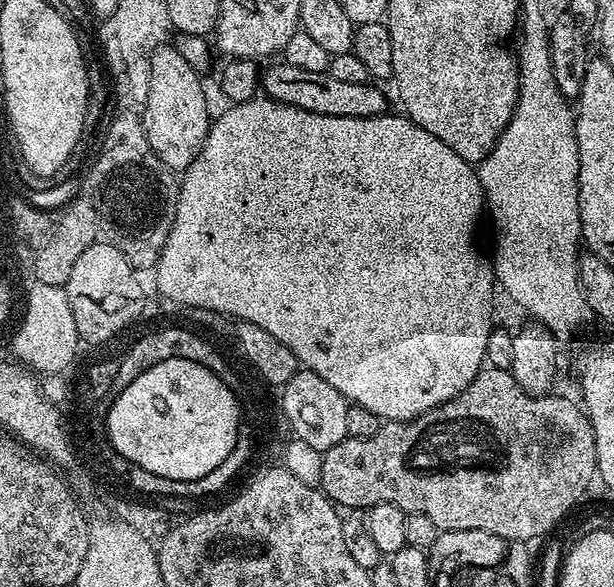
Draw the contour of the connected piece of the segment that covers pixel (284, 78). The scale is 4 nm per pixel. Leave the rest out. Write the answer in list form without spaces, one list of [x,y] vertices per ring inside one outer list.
[[[278,61],[278,66],[273,66],[269,71],[263,74],[263,94],[264,97],[274,98],[276,102],[291,104],[295,108],[303,108],[307,112],[315,112],[319,116],[343,116],[344,118],[370,118],[386,113],[385,94],[380,90],[380,85],[372,81],[363,84],[346,84],[340,80],[335,80],[328,72],[320,74],[319,72],[307,72],[303,68],[295,68],[285,61]]]

